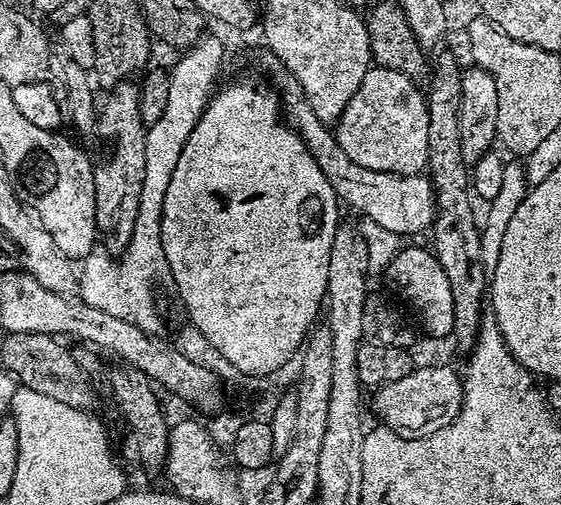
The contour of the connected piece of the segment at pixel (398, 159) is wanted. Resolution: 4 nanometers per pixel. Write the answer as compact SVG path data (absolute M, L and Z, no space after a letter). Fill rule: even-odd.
M375 65L363 72L357 85L334 127L341 150L358 166L368 170L401 177L421 174L427 163L429 115L423 90L406 75Z

